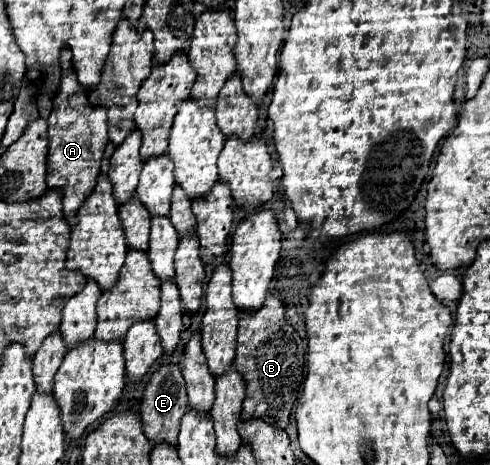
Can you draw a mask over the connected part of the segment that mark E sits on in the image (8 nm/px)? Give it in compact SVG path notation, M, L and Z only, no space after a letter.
M163 364L157 372L153 372L143 398L141 398L141 420L143 432L151 444L157 442L171 442L177 444L179 434L179 420L187 410L187 392L185 392L185 378L179 364Z

